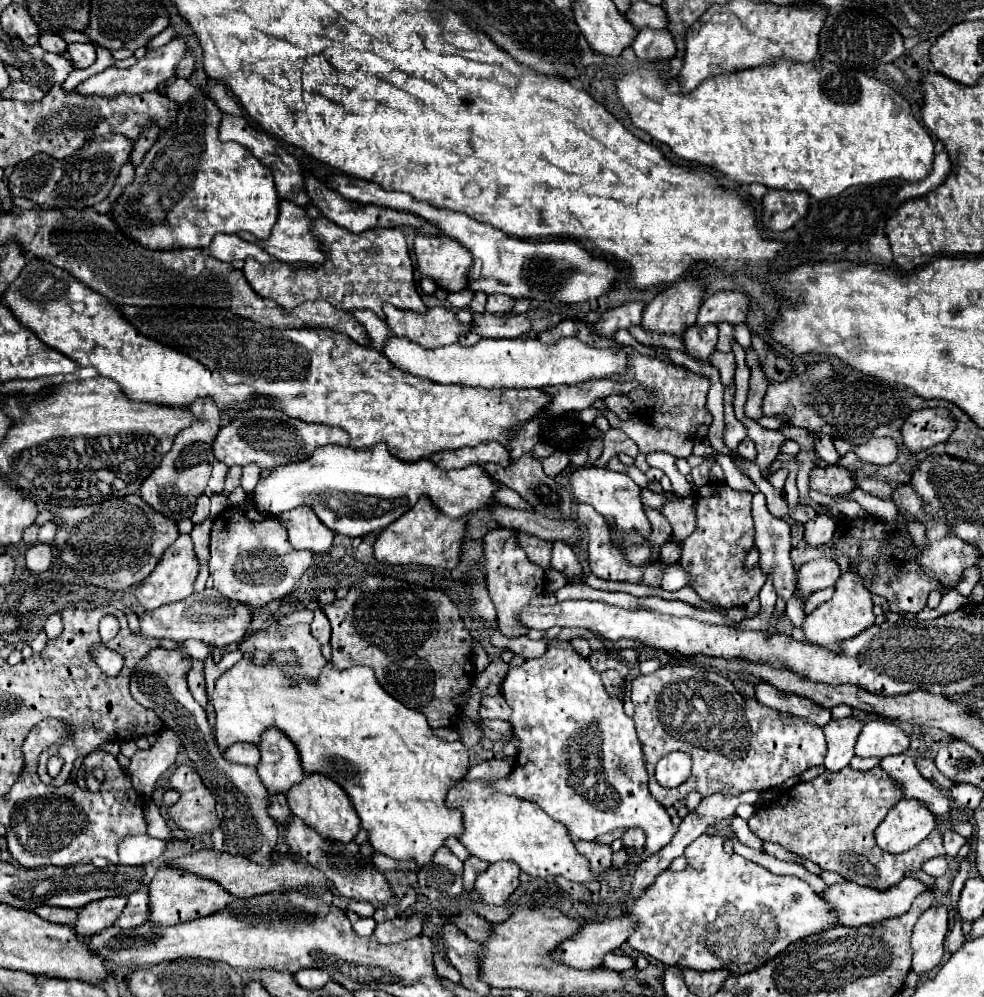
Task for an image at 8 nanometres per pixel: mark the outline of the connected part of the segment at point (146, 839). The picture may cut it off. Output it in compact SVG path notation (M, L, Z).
M148 834L128 836L120 842L120 848L118 848L120 862L126 866L146 866L158 860L166 852L166 846L168 846L166 840L158 840Z

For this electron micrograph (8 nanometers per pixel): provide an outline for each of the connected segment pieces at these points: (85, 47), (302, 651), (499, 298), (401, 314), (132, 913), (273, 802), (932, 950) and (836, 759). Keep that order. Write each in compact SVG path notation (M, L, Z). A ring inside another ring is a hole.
M84 42L84 44L68 44L66 50L68 58L72 60L72 64L76 68L88 68L96 62L96 46L92 42Z
M278 624L266 630L258 630L242 642L242 652L252 652L252 648L256 664L264 664L264 660L268 660L276 650L292 648L298 656L298 668L294 672L306 678L316 678L326 666L326 660L320 652L320 642L312 636L308 624Z
M490 294L486 302L486 312L502 314L502 312L510 312L512 306L514 306L514 298L504 296L504 294Z
M384 304L386 324L396 336L404 336L424 348L438 348L458 342L458 336L468 332L470 326L464 326L456 320L452 310L446 308L428 308L424 314L412 310L400 310L392 304Z
M134 892L128 896L128 904L124 908L124 912L118 916L118 920L114 922L116 928L138 928L146 922L148 916L148 894L146 892Z
M278 794L278 796L270 796L270 808L268 808L270 816L280 824L280 826L288 826L290 824L290 808L288 808L288 802L286 802L286 796L284 794Z
M932 906L928 908L914 926L912 932L912 970L926 972L940 964L942 960L942 942L948 932L948 908Z
M856 718L848 720L830 720L824 726L824 736L828 742L828 752L824 760L824 768L830 772L840 772L854 758L854 744L862 730L862 722Z

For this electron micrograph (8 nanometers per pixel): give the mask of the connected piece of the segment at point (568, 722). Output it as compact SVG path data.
M556 638L542 656L510 668L502 682L502 696L512 706L510 724L514 736L520 740L520 750L514 770L504 780L494 782L496 790L538 804L550 818L564 824L568 832L580 840L594 840L608 830L640 828L646 834L640 862L672 840L676 826L672 826L666 810L648 792L648 772L632 718L624 714L622 700L606 694L600 674L590 668L588 660L582 660L574 652L572 642Z

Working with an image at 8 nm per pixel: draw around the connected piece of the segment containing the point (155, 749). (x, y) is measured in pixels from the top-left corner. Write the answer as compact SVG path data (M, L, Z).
M164 728L158 734L156 744L150 750L138 750L132 756L132 764L128 766L128 774L132 778L134 790L146 798L152 796L154 784L162 772L172 766L180 750L180 738L172 728Z

